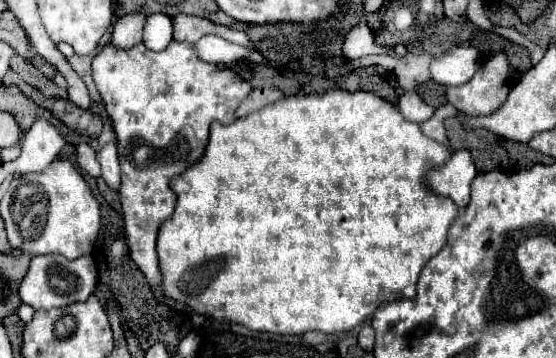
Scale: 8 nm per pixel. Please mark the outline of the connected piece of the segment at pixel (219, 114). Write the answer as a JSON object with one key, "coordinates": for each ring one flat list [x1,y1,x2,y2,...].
{"coordinates":[[172,40,170,46,162,52,152,52,142,42,128,50,106,44,92,60,92,78,98,94,104,100,118,140,118,158,122,166,122,184,118,192,130,256,140,272,146,276,150,288,162,296,160,270,156,262,156,234,160,224,174,212,176,206,176,196,170,190,170,180,182,174,196,160,200,160,208,144,208,128,214,120,220,120,222,124,230,124,236,120,234,112,238,104,250,94,252,86,232,70,200,60,198,50,192,44,176,40]]}

